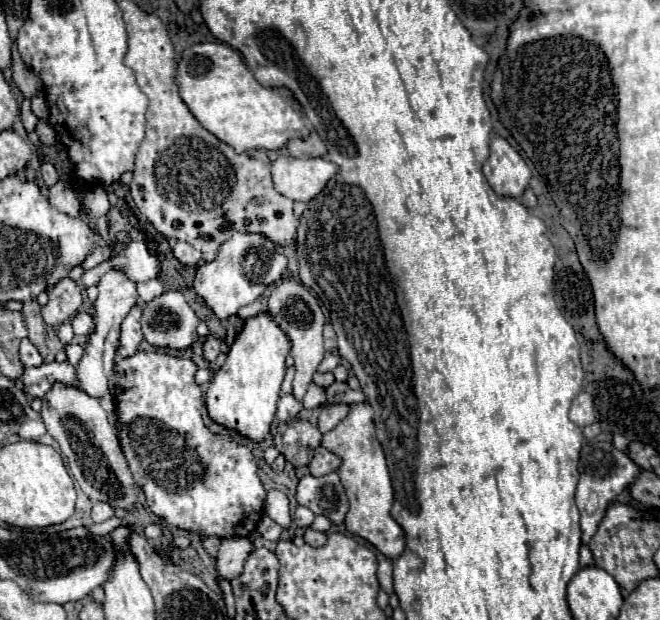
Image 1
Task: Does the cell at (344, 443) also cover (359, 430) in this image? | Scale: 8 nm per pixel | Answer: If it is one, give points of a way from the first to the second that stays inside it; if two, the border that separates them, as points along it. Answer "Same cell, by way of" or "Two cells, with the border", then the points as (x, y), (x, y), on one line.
Same cell, by way of (350, 434)

